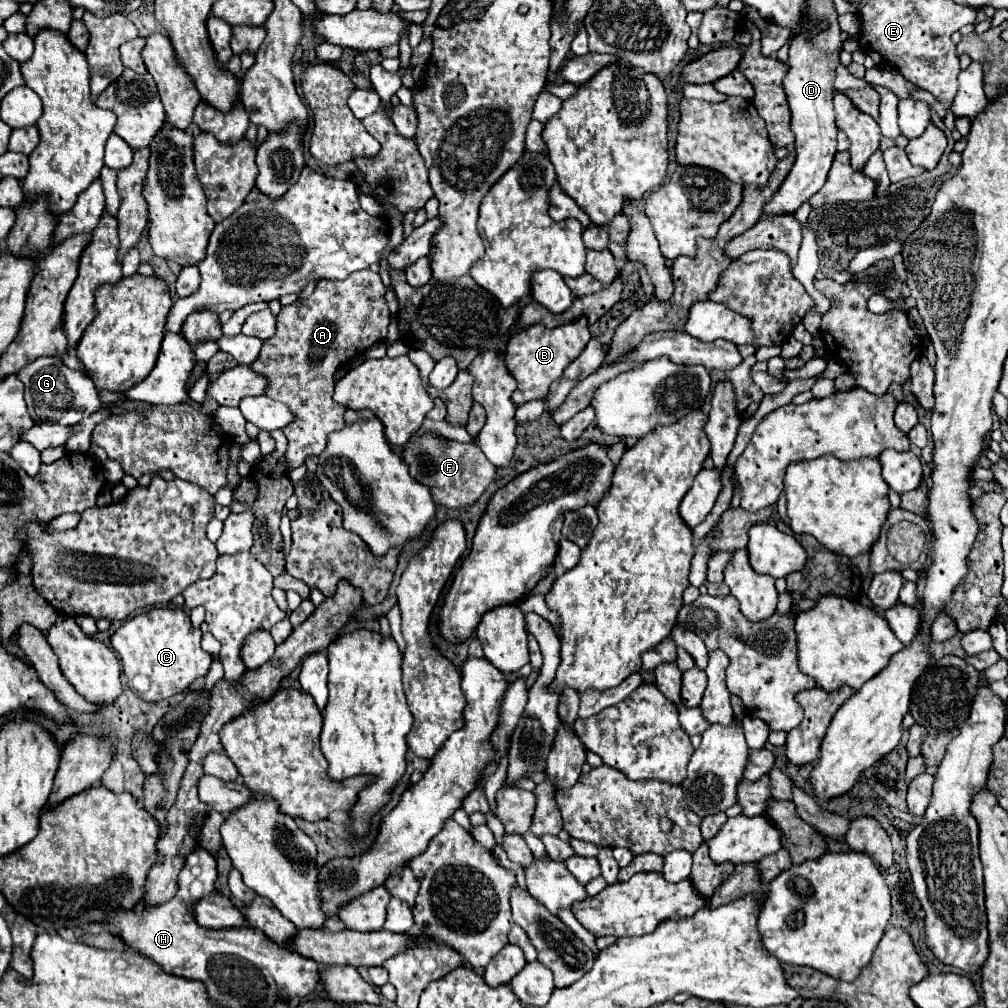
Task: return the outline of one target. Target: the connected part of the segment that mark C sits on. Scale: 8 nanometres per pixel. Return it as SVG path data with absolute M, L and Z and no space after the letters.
M152 609L122 623L112 635L110 645L120 655L128 687L144 701L160 701L178 695L210 669L212 657L200 647L202 631L190 625L182 609Z

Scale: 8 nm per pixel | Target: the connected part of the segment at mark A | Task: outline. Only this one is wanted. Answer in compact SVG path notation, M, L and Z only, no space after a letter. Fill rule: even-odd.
M362 269L344 281L318 281L310 297L280 309L276 335L262 343L260 355L250 367L270 379L266 395L282 401L296 413L296 425L284 429L288 439L284 455L288 471L300 467L308 455L320 455L326 437L344 427L346 407L332 399L332 379L340 365L384 341L390 323L384 293L386 287L380 275L372 269Z

